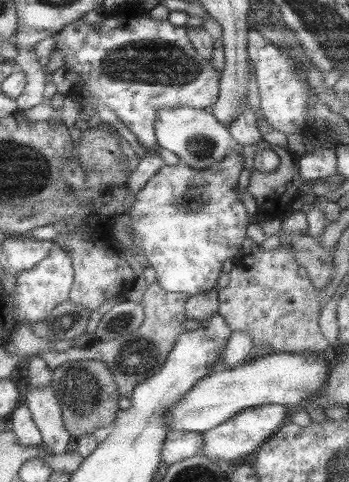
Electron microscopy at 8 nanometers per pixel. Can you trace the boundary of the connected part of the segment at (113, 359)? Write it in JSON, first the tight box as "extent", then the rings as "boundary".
{"extent":[38,282,187,398],"boundary":[[[153,282],[146,287],[140,299],[139,305],[143,311],[142,323],[129,335],[99,341],[96,345],[80,349],[71,348],[67,351],[56,353],[51,353],[50,350],[42,350],[38,355],[51,370],[67,361],[82,359],[101,361],[106,364],[110,374],[112,374],[112,380],[114,380],[118,396],[130,398],[130,393],[132,393],[134,386],[137,383],[142,383],[142,380],[147,377],[154,375],[154,372],[162,367],[166,355],[170,354],[179,336],[187,331],[182,324],[186,321],[186,315],[184,315],[186,298],[187,295],[184,294],[164,291]]]}

